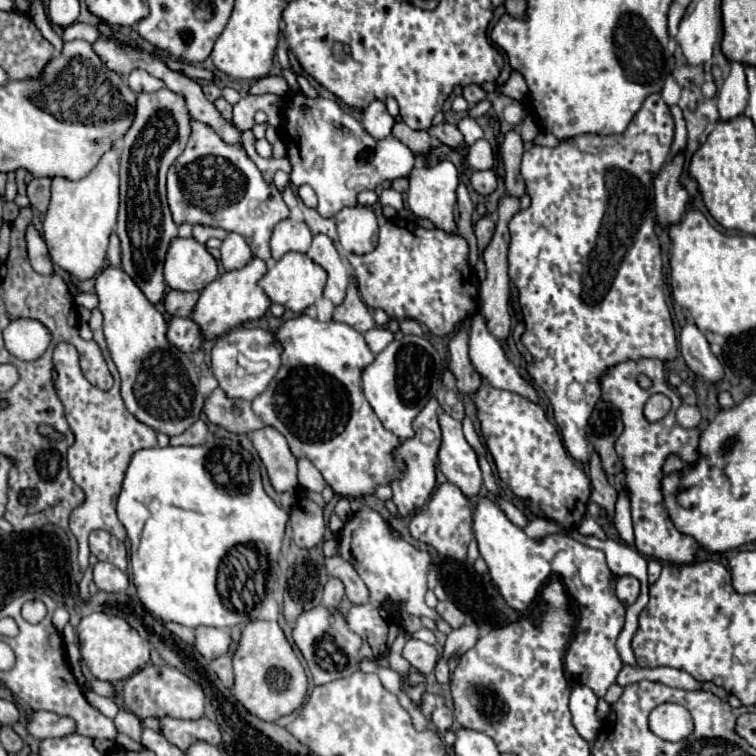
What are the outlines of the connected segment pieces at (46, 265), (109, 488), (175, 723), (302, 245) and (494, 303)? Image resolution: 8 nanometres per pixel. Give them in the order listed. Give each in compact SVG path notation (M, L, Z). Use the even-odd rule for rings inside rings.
M33 223L29 225L29 231L25 233L25 239L27 239L27 253L29 253L31 267L41 275L51 275L53 273L53 263L49 259L47 245L45 245L43 237L39 235L39 231L35 229Z
M99 309L91 311L91 319L89 319L89 329L93 331L93 341L97 341L97 345L103 351L103 357L111 369L111 375L115 379L113 387L109 391L101 391L97 387L93 387L81 373L79 367L79 355L75 347L69 347L67 343L61 343L55 347L53 353L53 363L57 369L57 379L55 379L55 391L65 407L65 419L71 427L71 431L75 433L75 443L73 447L69 447L69 473L73 477L73 481L85 491L85 503L81 507L77 507L71 513L69 519L69 527L71 533L77 537L79 543L79 573L77 573L77 583L83 577L83 571L89 567L89 545L87 545L87 537L91 531L97 529L105 529L111 535L115 535L117 539L125 541L127 533L125 527L121 525L121 521L117 519L117 497L121 491L121 483L125 477L125 471L129 467L131 457L135 455L135 451L139 449L147 449L147 447L155 447L157 445L157 433L153 429L149 429L145 423L137 421L127 409L125 403L119 395L119 373L109 357L107 345L105 345L105 337L101 331L101 323L103 323L103 315Z
M161 717L159 719L159 731L169 743L179 747L183 753L195 741L205 741L205 743L211 743L211 745L219 745L221 743L221 731L207 717L201 717L197 721Z
M285 219L279 221L273 229L273 237L271 237L271 253L273 259L279 261L285 253L289 251L299 251L299 253L307 253L309 245L311 245L311 231L305 223L293 221L293 219Z
M503 195L499 199L499 205L497 205L499 219L497 219L497 225L495 225L495 233L493 233L491 243L483 251L483 261L485 261L485 267L487 267L487 277L481 283L481 287L479 287L479 309L481 309L483 317L485 317L485 321L487 321L489 331L499 341L507 339L509 329L511 329L511 317L509 317L509 275L507 275L507 247L509 247L509 229L507 229L507 223L509 223L509 219L517 211L519 211L519 199L517 197Z

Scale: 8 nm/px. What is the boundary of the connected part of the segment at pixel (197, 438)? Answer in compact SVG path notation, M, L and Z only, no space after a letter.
M203 421L193 423L185 433L171 437L171 445L203 445L207 439L207 425Z

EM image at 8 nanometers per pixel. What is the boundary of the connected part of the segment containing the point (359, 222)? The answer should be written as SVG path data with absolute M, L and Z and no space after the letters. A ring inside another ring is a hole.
M345 207L335 215L335 225L339 233L339 243L347 253L365 255L375 249L379 227L371 207Z

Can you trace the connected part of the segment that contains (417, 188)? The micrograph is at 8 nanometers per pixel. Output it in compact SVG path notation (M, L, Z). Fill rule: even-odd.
M439 161L431 167L425 167L423 163L415 163L411 175L409 175L409 189L407 189L407 205L409 209L423 219L429 219L435 223L437 229L445 233L455 233L455 221L453 221L453 207L455 207L455 189L457 189L457 169L451 161Z

